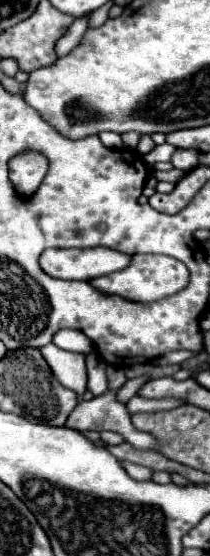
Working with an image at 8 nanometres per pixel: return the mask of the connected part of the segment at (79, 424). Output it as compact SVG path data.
M109 365L109 367L107 367L107 379L109 379L109 391L107 391L105 395L101 395L101 397L91 399L91 401L81 401L81 403L73 409L73 413L69 415L69 419L67 419L65 425L67 425L69 429L79 431L79 433L83 433L83 431L113 431L113 433L119 433L125 441L129 441L129 443L131 443L133 447L137 447L137 449L155 449L155 447L157 447L157 439L153 439L149 433L135 431L127 407L115 399L117 389L123 385L123 369Z

